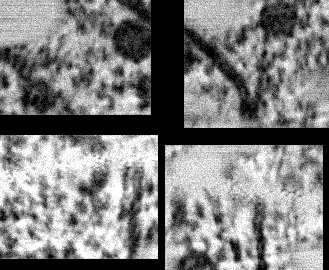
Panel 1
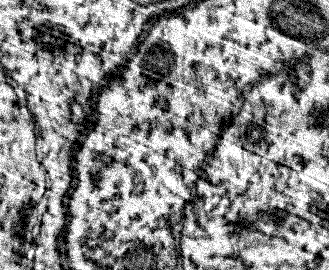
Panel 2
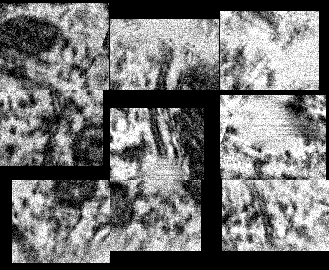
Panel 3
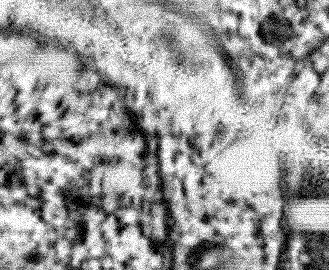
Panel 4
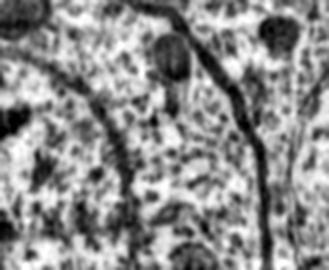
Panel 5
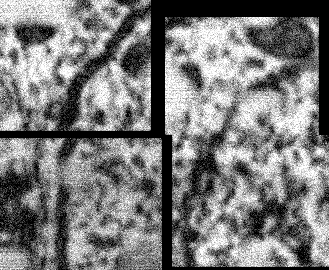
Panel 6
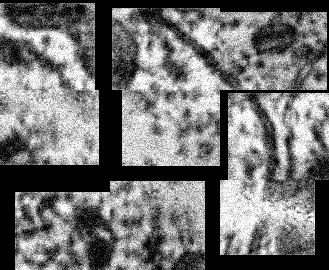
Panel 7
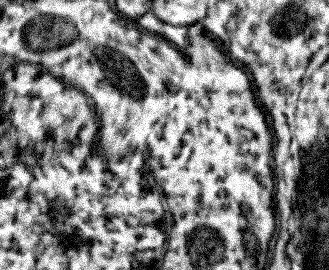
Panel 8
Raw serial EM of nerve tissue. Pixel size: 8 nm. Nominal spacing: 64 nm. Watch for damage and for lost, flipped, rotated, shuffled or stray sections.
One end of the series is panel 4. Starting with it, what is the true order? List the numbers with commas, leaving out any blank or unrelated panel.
4, 7, 8, 3, 6, 2, 5, 1

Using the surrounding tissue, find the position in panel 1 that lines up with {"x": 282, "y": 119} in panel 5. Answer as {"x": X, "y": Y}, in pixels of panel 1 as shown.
{"x": 288, "y": 114}

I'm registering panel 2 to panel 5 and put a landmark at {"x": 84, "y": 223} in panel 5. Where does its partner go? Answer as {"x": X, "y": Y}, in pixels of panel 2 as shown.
{"x": 235, "y": 226}

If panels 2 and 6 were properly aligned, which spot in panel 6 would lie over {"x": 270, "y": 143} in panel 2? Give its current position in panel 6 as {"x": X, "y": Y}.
{"x": 279, "y": 140}

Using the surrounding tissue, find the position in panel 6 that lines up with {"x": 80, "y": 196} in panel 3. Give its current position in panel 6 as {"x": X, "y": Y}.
{"x": 26, "y": 34}

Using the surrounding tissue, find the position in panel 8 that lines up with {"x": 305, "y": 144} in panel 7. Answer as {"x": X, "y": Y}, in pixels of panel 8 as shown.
{"x": 306, "y": 124}

